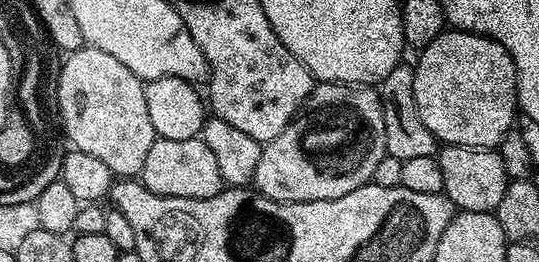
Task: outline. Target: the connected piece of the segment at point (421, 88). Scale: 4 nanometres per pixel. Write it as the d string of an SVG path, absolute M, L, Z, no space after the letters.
M445 29L430 45L419 52L420 60L414 63L414 105L422 125L434 133L444 145L495 148L507 131L513 130L512 118L518 115L516 97L516 66L510 53L496 39L473 31Z

